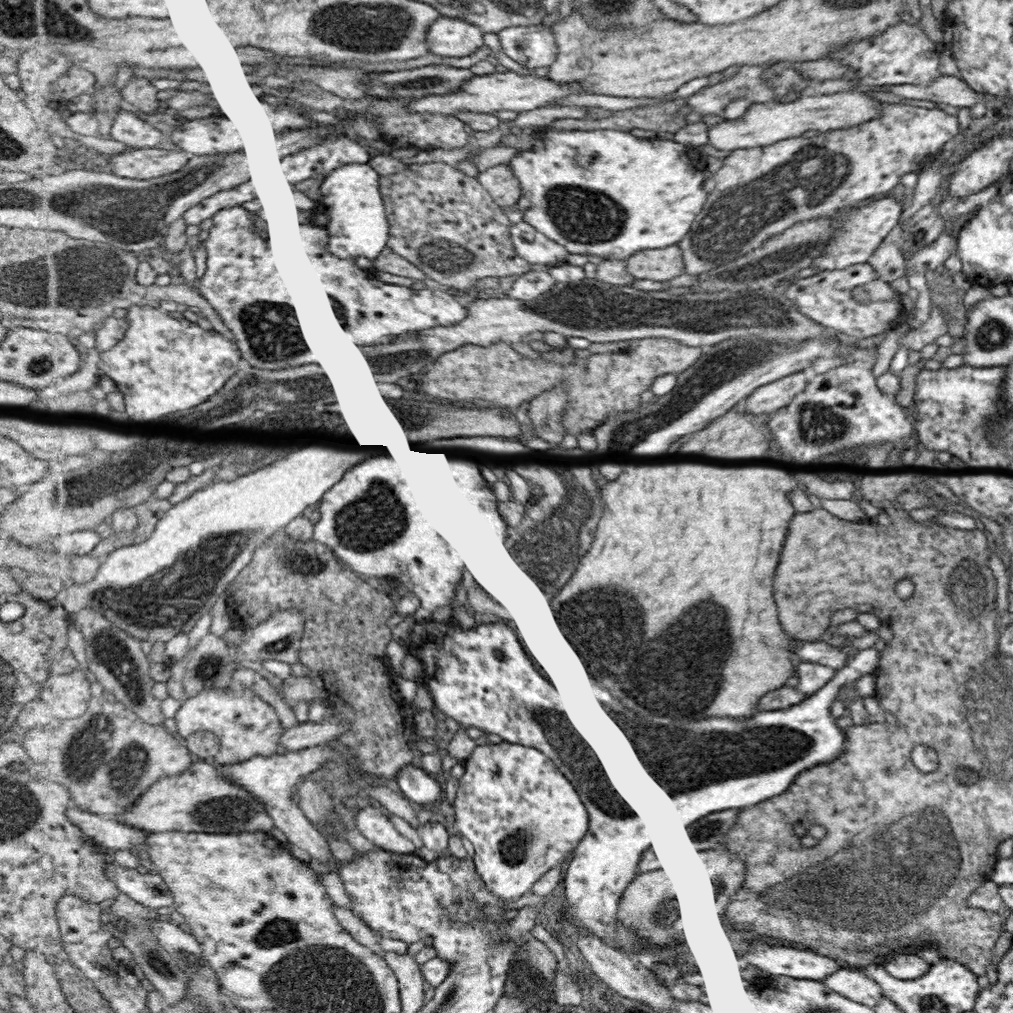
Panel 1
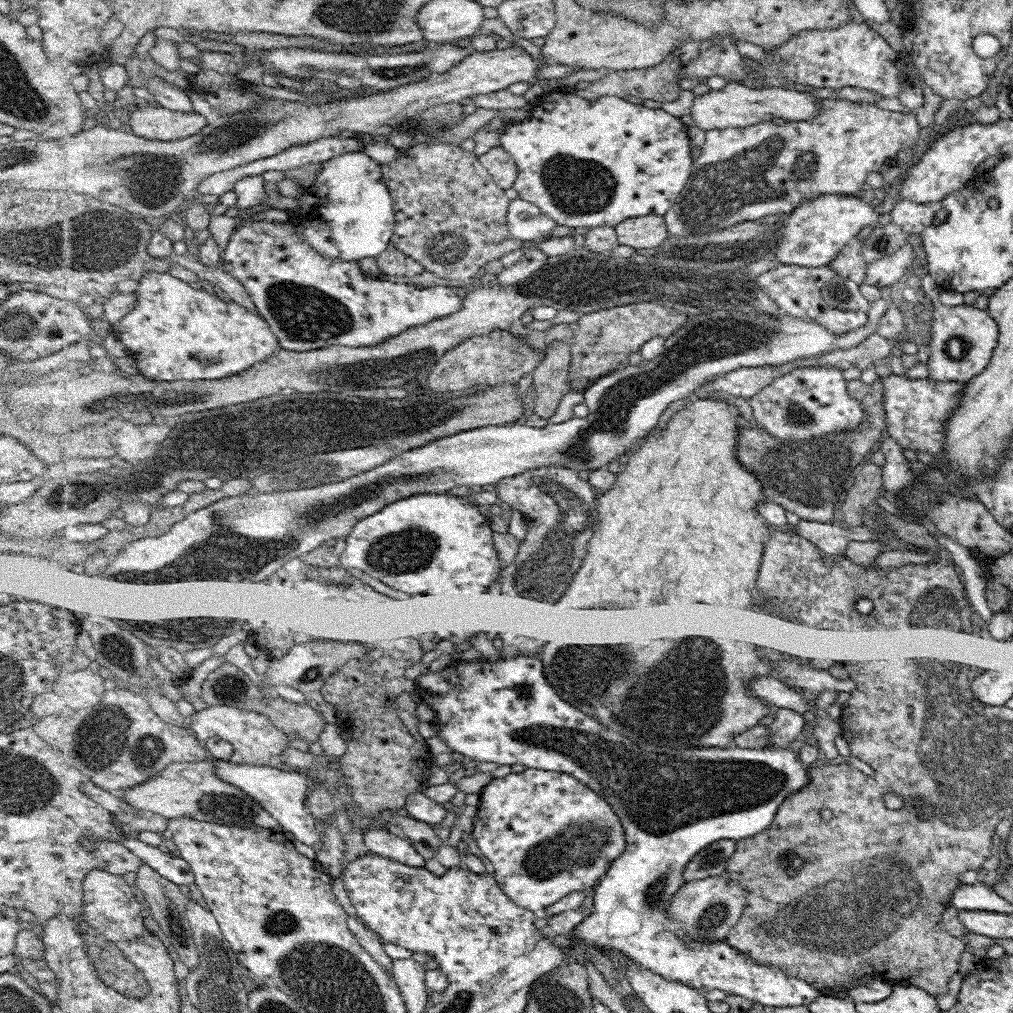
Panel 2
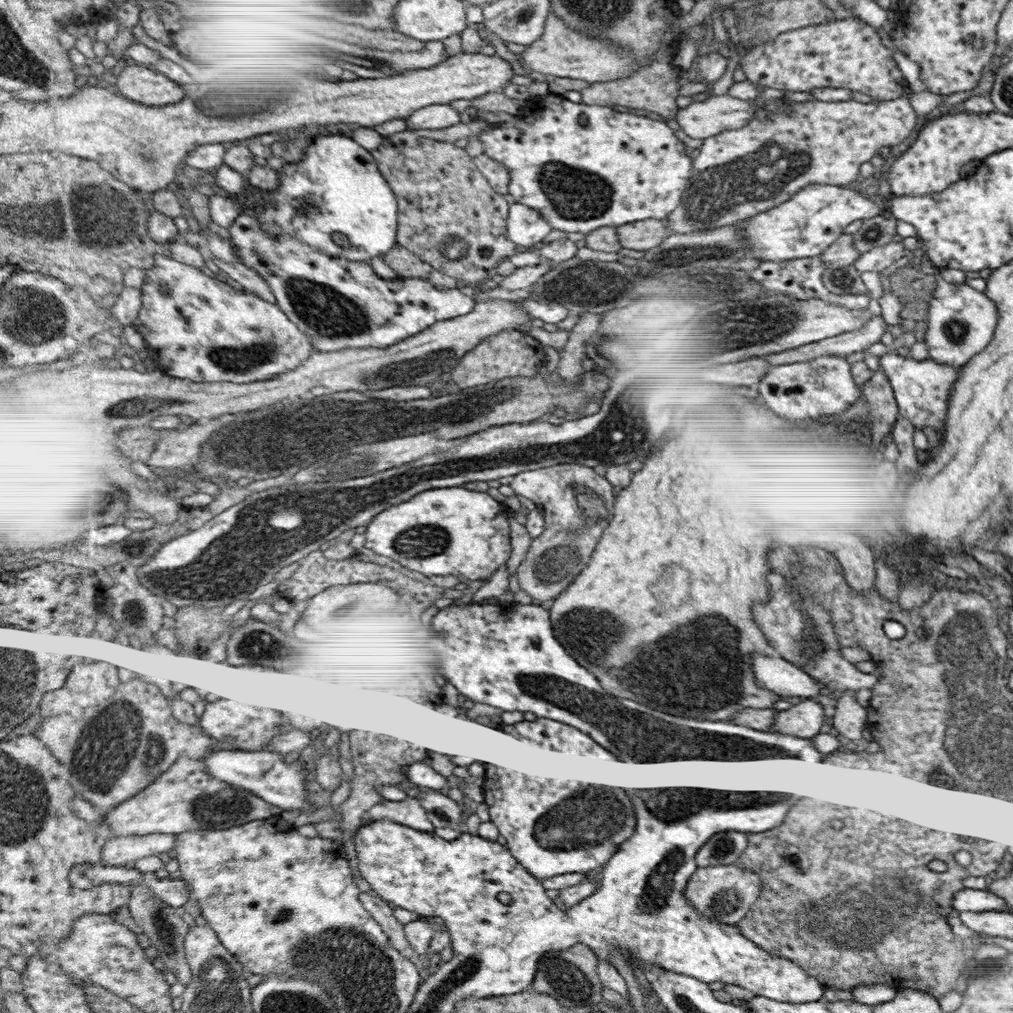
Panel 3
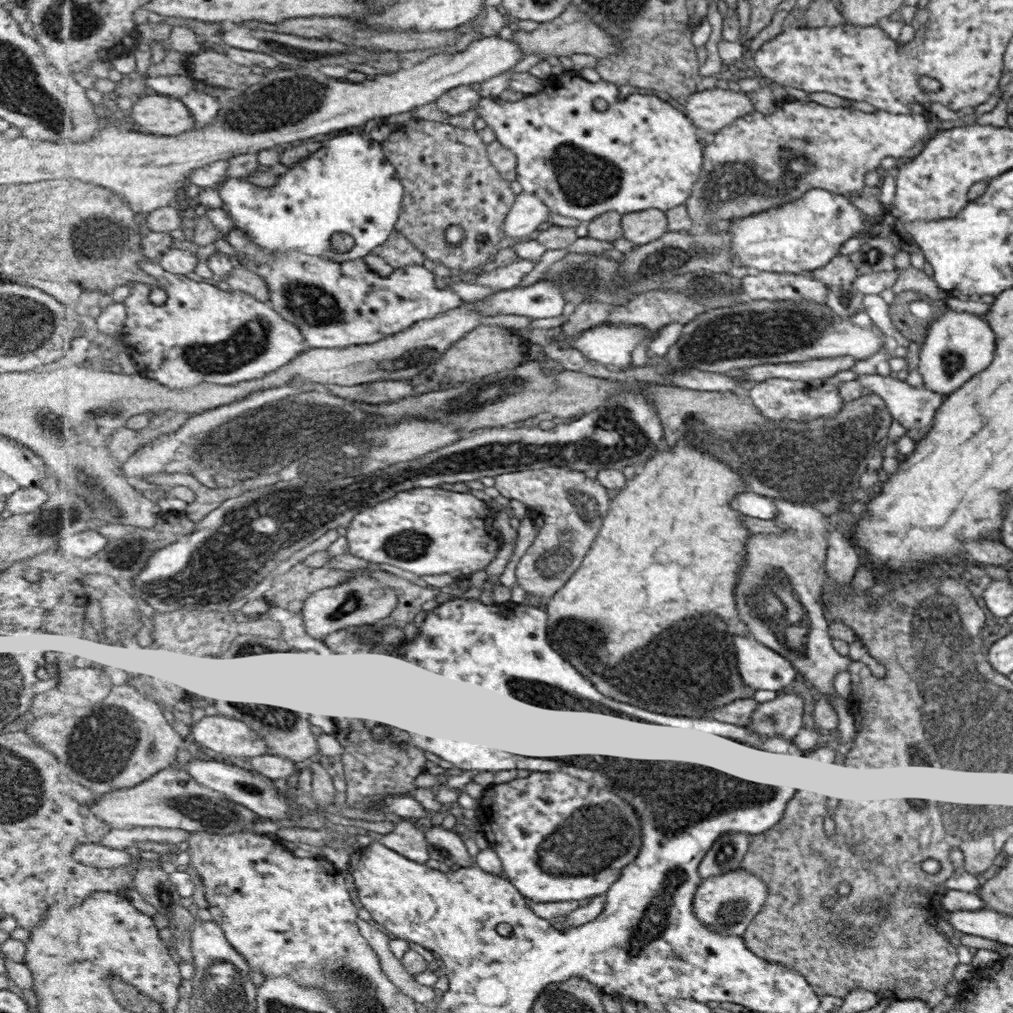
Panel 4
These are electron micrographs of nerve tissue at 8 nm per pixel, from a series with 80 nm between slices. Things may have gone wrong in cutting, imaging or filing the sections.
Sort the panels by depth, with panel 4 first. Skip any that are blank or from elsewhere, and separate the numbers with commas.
4, 3, 2, 1

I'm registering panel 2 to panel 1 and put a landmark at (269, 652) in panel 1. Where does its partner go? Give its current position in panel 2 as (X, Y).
(284, 684)

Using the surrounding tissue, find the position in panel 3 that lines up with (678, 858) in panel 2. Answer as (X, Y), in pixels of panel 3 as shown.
(681, 847)

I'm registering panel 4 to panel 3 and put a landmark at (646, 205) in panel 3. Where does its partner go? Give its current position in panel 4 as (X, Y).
(651, 194)

